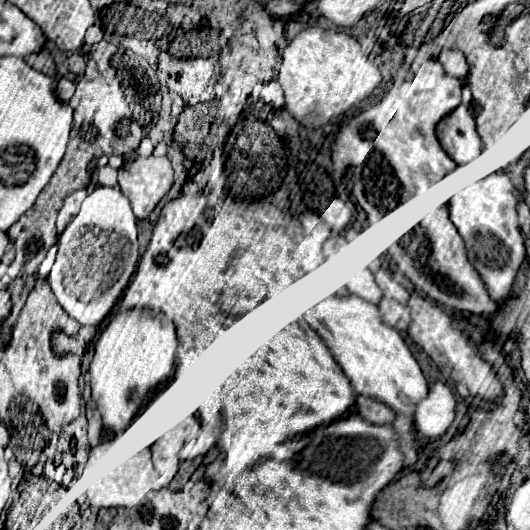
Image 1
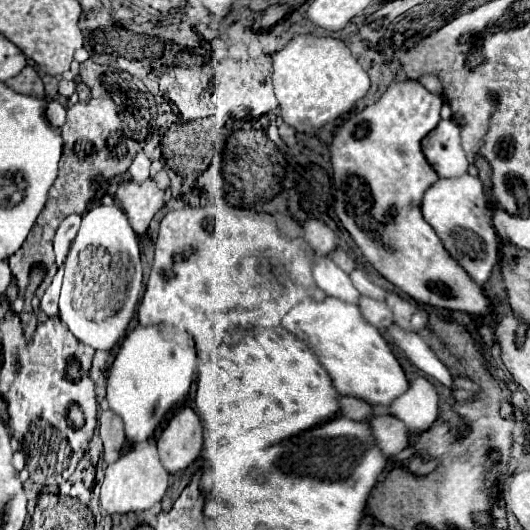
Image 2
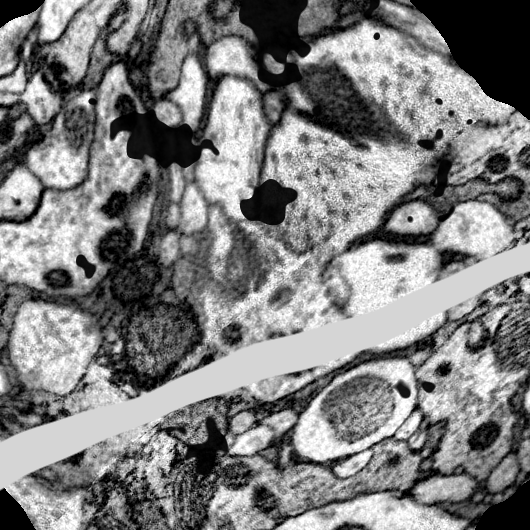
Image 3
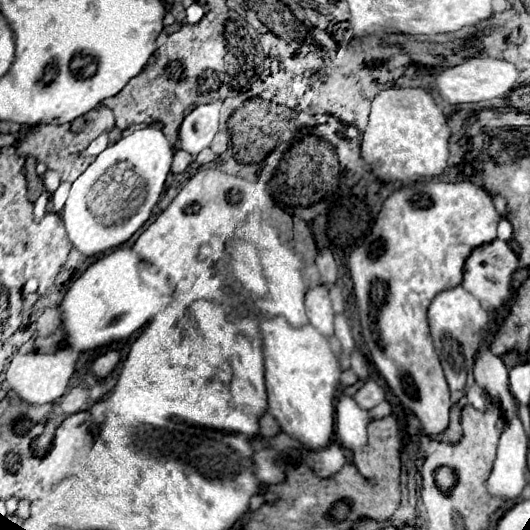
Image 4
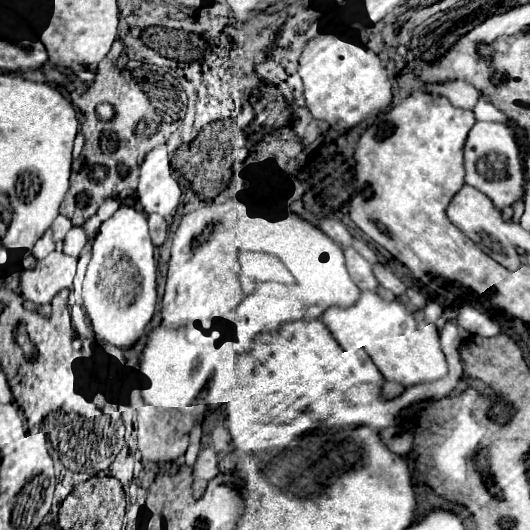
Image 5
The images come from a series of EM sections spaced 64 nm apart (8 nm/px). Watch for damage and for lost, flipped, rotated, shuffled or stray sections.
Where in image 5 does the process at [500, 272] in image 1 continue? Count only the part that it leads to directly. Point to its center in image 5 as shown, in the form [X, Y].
[474, 214]

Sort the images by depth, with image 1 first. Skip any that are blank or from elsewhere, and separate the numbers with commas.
1, 2, 3, 4, 5

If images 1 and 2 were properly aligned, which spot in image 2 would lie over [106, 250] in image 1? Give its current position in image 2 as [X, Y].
[111, 270]

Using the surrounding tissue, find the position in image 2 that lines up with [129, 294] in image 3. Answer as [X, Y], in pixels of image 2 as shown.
[304, 173]

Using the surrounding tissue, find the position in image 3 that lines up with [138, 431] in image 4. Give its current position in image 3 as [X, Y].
[397, 146]

